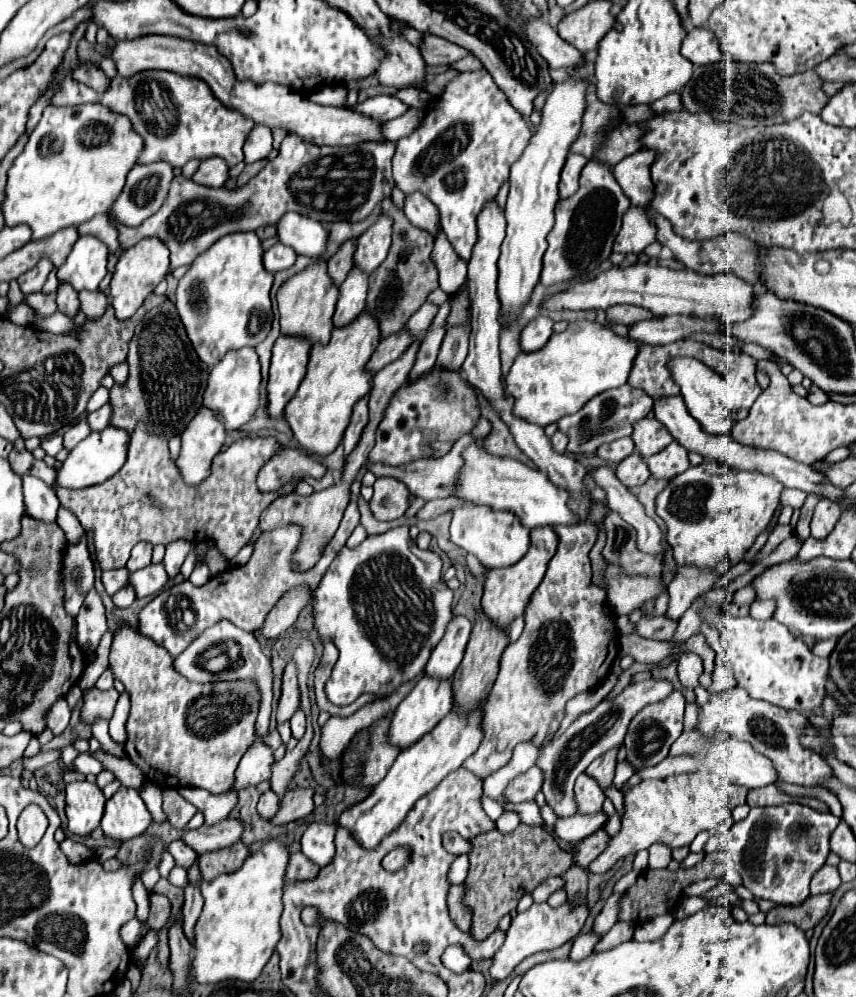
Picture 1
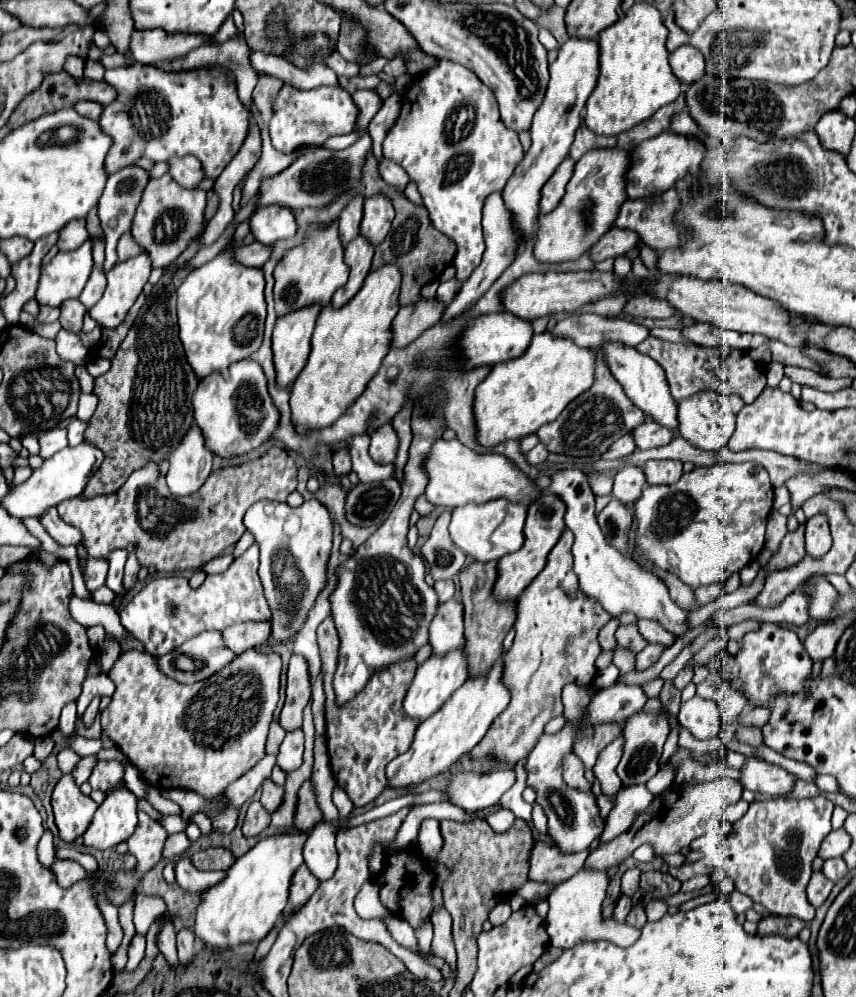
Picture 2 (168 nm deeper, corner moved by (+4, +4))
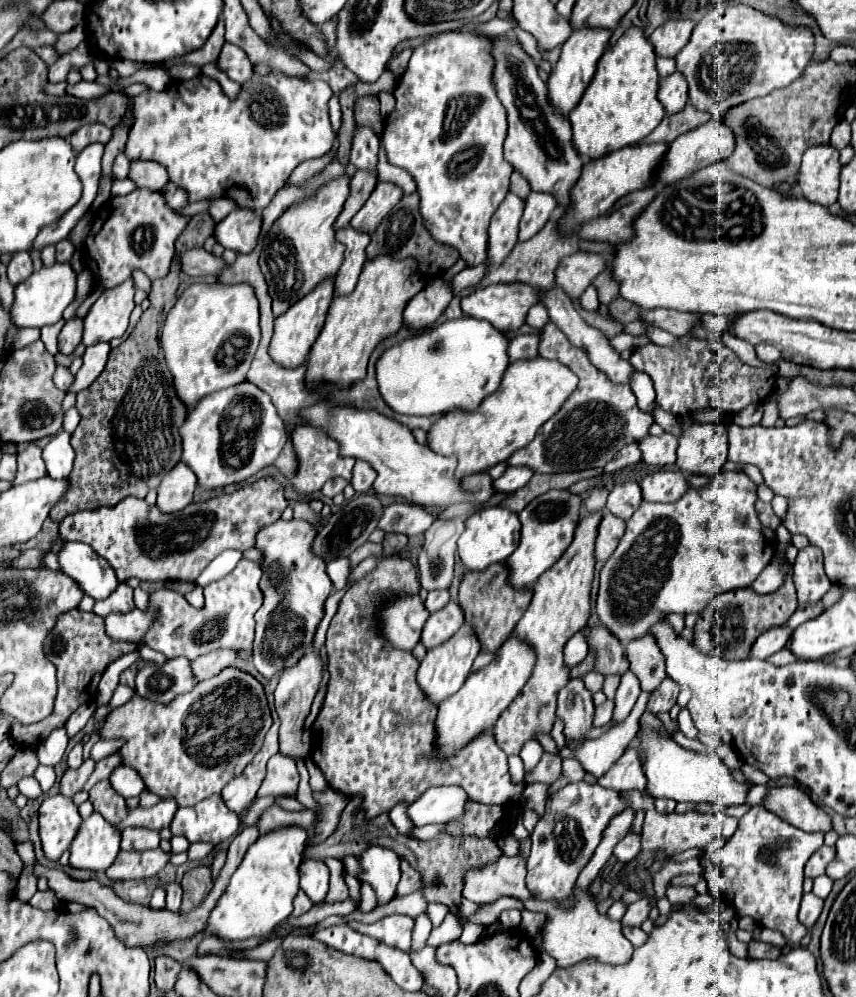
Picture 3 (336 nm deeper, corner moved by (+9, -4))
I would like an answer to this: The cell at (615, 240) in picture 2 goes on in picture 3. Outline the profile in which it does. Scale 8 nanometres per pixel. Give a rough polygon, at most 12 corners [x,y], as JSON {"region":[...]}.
{"region":[[578,251],[560,261],[556,285],[576,299],[604,269],[602,255]]}

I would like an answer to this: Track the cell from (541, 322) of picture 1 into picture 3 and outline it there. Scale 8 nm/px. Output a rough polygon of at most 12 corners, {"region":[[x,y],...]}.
{"region":[[460,317],[386,349],[400,415],[474,411],[508,367],[508,339]]}

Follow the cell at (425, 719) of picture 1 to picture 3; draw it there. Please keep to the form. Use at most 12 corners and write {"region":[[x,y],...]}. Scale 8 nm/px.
{"region":[[468,623],[430,649],[418,685],[442,703],[464,685],[482,649]]}

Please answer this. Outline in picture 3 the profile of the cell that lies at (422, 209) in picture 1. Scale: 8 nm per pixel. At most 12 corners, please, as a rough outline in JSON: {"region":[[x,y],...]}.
{"region":[[356,125],[350,149],[354,169],[376,169],[378,137]]}

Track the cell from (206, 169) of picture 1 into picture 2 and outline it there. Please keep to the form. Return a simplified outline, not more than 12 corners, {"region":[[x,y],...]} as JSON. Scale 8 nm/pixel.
{"region":[[197,157],[169,159],[169,175],[185,189],[205,179]]}

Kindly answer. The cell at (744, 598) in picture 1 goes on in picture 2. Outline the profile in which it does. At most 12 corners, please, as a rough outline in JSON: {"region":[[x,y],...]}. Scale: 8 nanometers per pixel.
{"region":[[756,560],[740,571],[741,584],[750,584],[757,576],[760,565]]}

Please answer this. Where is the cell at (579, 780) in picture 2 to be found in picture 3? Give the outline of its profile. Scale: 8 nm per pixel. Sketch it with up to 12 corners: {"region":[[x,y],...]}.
{"region":[[544,753],[524,783],[552,785],[560,777],[562,757]]}

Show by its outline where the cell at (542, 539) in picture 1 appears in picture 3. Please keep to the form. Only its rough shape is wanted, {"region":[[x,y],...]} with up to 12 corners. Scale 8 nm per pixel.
{"region":[[548,491],[520,513],[510,581],[532,583],[572,543],[582,497]]}

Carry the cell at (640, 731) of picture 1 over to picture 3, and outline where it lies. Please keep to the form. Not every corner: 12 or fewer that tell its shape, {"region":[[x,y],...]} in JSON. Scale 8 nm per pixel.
{"region":[[628,749],[598,785],[644,791],[646,777],[636,749]]}

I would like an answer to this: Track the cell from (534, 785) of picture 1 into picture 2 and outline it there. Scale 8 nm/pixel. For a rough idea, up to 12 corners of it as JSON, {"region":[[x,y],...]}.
{"region":[[515,769],[485,775],[457,773],[447,787],[451,803],[483,809],[517,781]]}

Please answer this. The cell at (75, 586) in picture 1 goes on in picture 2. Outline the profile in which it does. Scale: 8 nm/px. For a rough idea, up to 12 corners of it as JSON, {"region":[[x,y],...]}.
{"region":[[71,595],[69,613],[83,627],[103,625],[127,637],[117,611]]}

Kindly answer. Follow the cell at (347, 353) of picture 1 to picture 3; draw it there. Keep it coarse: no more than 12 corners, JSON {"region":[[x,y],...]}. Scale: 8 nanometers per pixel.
{"region":[[410,257],[366,259],[310,349],[308,387],[364,379],[424,279]]}

